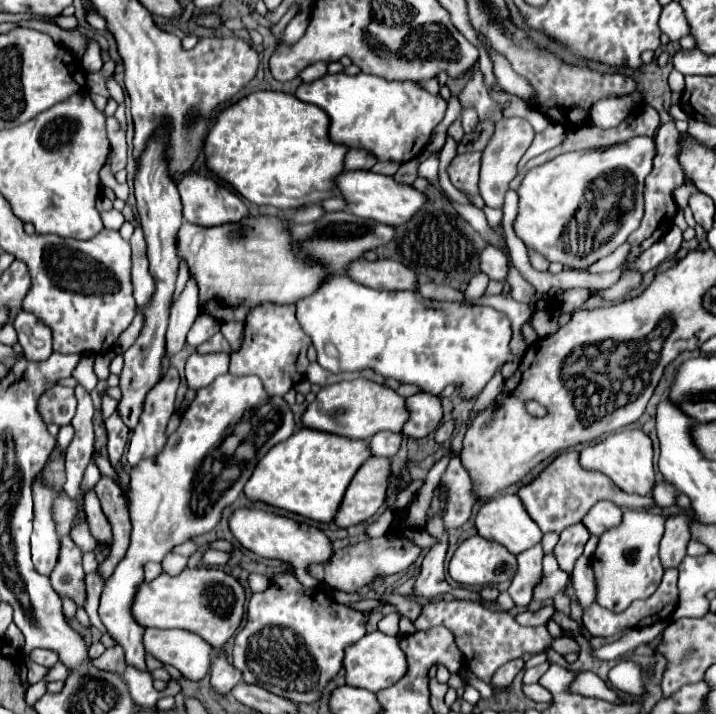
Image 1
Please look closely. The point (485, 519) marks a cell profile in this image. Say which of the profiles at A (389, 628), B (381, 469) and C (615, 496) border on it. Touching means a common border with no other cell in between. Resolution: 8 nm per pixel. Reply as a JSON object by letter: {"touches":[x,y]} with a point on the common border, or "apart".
{"A":"apart","B":"apart","C":{"touches":[528,515]}}

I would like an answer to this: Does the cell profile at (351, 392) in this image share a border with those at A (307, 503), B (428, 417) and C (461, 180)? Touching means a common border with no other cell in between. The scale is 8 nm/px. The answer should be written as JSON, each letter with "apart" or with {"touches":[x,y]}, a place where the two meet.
{"A":{"touches":[333,434]},"B":{"touches":[407,415]},"C":"apart"}

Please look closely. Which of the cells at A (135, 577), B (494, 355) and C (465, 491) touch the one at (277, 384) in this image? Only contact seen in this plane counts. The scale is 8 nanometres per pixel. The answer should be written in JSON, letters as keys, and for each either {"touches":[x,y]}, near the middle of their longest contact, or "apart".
{"A":{"touches":[260,380]},"B":{"touches":[301,326]},"C":"apart"}

